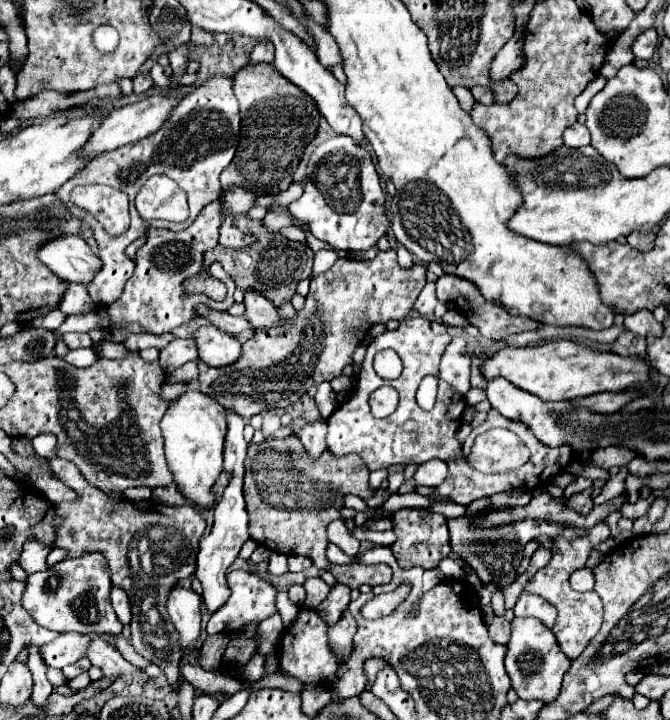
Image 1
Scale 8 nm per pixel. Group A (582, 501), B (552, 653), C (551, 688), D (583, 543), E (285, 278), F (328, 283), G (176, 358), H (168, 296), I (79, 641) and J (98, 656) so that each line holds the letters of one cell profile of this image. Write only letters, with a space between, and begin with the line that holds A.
A
B C
D
E
F
G
H
I
J

